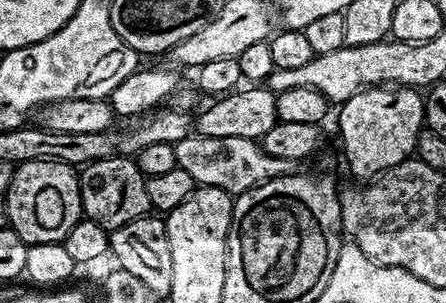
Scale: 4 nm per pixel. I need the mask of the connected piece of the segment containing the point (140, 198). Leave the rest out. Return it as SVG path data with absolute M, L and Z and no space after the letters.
M107 157L106 159L98 159L83 166L79 170L78 176L80 178L80 208L83 216L89 221L98 223L103 229L109 231L117 229L134 219L145 216L149 212L148 182L143 171L136 166L133 158Z

